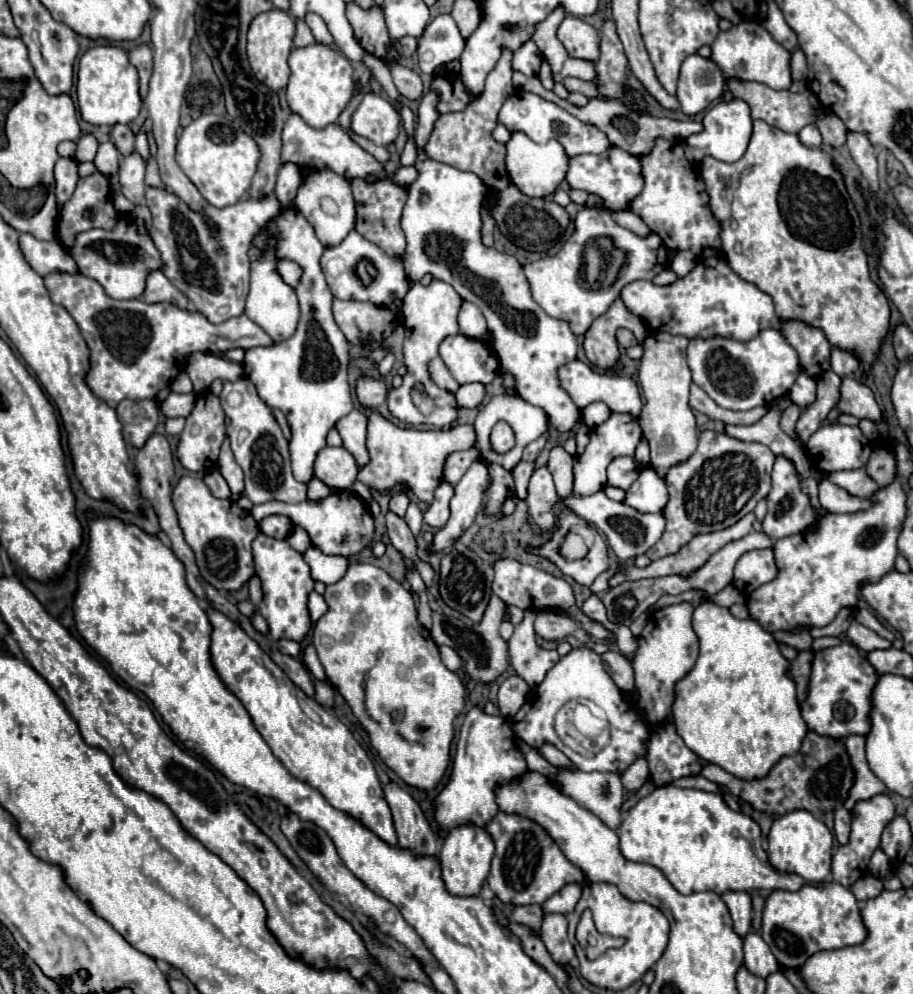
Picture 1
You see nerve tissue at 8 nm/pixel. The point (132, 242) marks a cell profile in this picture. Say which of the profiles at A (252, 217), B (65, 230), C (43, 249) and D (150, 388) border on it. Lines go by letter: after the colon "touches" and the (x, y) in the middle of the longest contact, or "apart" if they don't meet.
A: touches (157, 249)
B: touches (94, 227)
C: touches (73, 259)
D: touches (105, 290)

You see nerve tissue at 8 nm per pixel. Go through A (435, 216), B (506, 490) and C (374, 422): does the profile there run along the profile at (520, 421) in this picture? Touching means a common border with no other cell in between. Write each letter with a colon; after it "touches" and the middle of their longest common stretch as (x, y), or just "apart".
A: touches (533, 405)
B: touches (499, 465)
C: touches (475, 435)

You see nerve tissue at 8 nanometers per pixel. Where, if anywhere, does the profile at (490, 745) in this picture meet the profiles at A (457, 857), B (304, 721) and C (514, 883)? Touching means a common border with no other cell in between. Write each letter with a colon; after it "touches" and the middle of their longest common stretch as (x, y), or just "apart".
A: touches (465, 823)
B: apart
C: touches (491, 818)

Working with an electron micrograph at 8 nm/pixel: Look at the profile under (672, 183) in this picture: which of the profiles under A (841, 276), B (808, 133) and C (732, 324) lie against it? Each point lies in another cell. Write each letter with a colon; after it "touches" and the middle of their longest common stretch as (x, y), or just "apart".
A: touches (711, 210)
B: apart
C: touches (709, 256)

